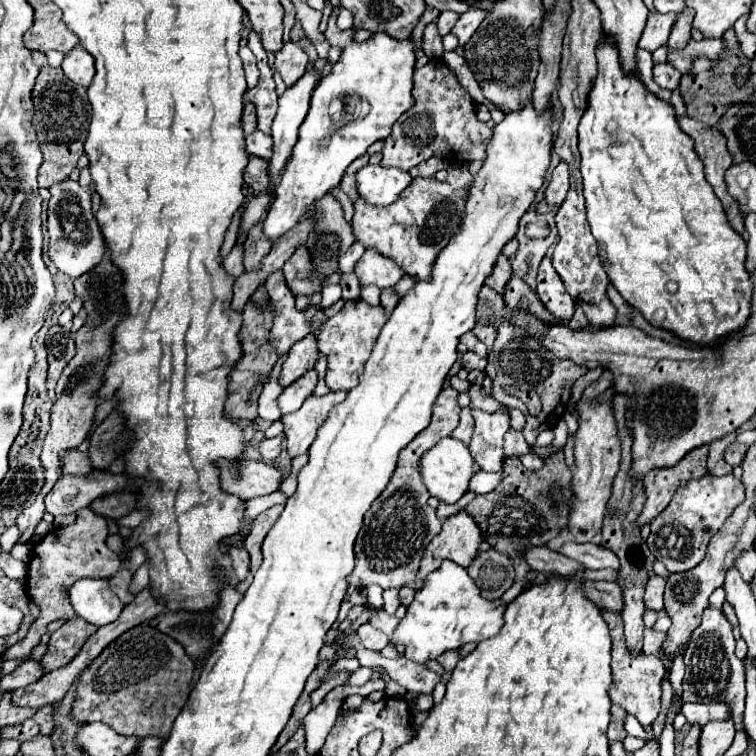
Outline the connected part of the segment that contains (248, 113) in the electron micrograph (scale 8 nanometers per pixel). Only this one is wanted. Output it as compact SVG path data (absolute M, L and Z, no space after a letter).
M247 102L245 110L243 110L243 130L245 130L245 134L251 134L255 128L257 128L255 106L251 106L251 102Z

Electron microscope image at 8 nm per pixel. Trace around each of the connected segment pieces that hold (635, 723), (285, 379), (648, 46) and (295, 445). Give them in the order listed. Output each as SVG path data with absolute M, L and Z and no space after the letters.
M631 714L627 715L624 727L629 736L633 736L644 741L649 741L654 738L653 732L647 733L639 721Z
M307 334L303 340L299 340L287 354L281 374L279 374L279 386L285 388L297 378L301 378L305 372L309 372L315 366L319 348L317 348L317 338L313 334Z
M659 12L649 14L647 26L645 26L641 40L639 40L639 48L653 52L653 50L665 46L675 18L677 18L677 14L671 14L671 12L669 14L659 14Z
M329 392L325 396L311 394L303 406L281 418L283 434L285 434L285 448L291 458L305 454L317 436L317 428L327 420L331 408L345 400L347 392Z

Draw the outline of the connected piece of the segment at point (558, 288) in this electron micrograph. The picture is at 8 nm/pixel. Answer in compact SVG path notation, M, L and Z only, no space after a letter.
M543 258L537 274L537 296L543 302L543 306L561 320L571 320L575 312L575 302L571 302L571 296L563 290L563 282L555 268L551 266L551 258Z

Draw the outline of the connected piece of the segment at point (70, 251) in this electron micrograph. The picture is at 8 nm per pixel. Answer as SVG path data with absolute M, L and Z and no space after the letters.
M73 180L51 186L49 200L49 258L69 278L79 278L93 270L105 256L105 242L95 232L95 218L91 214L91 196Z

